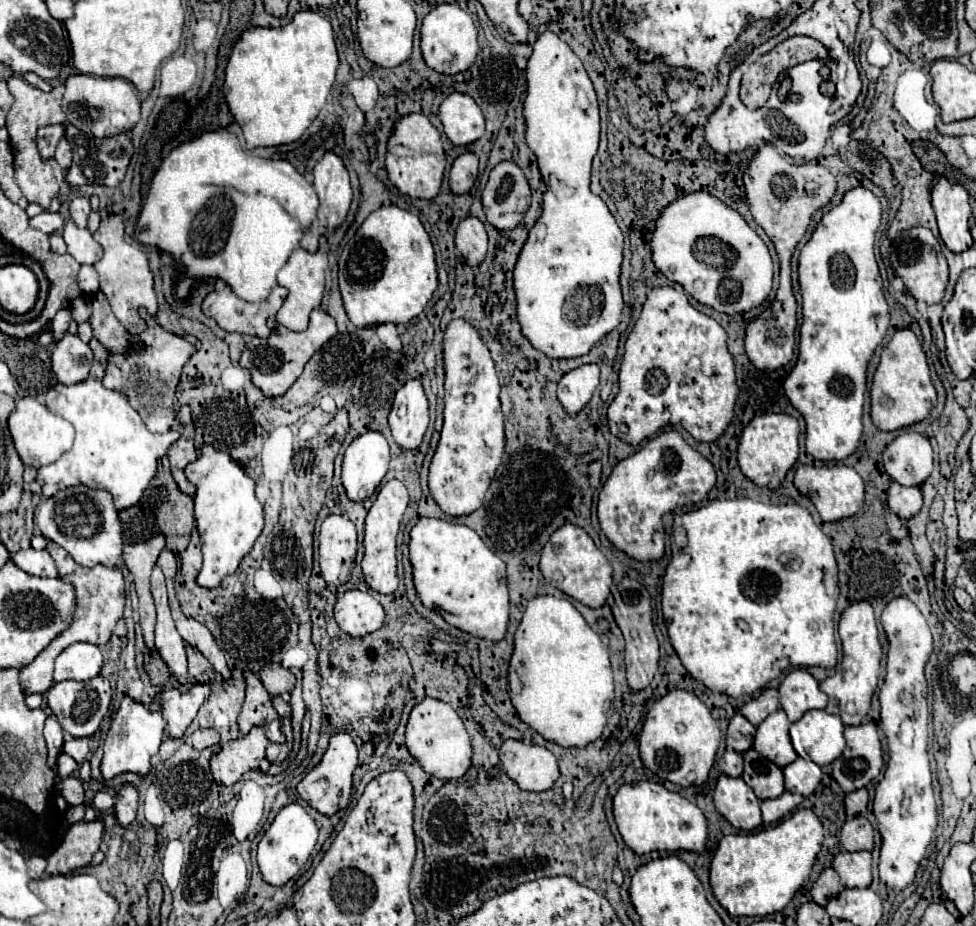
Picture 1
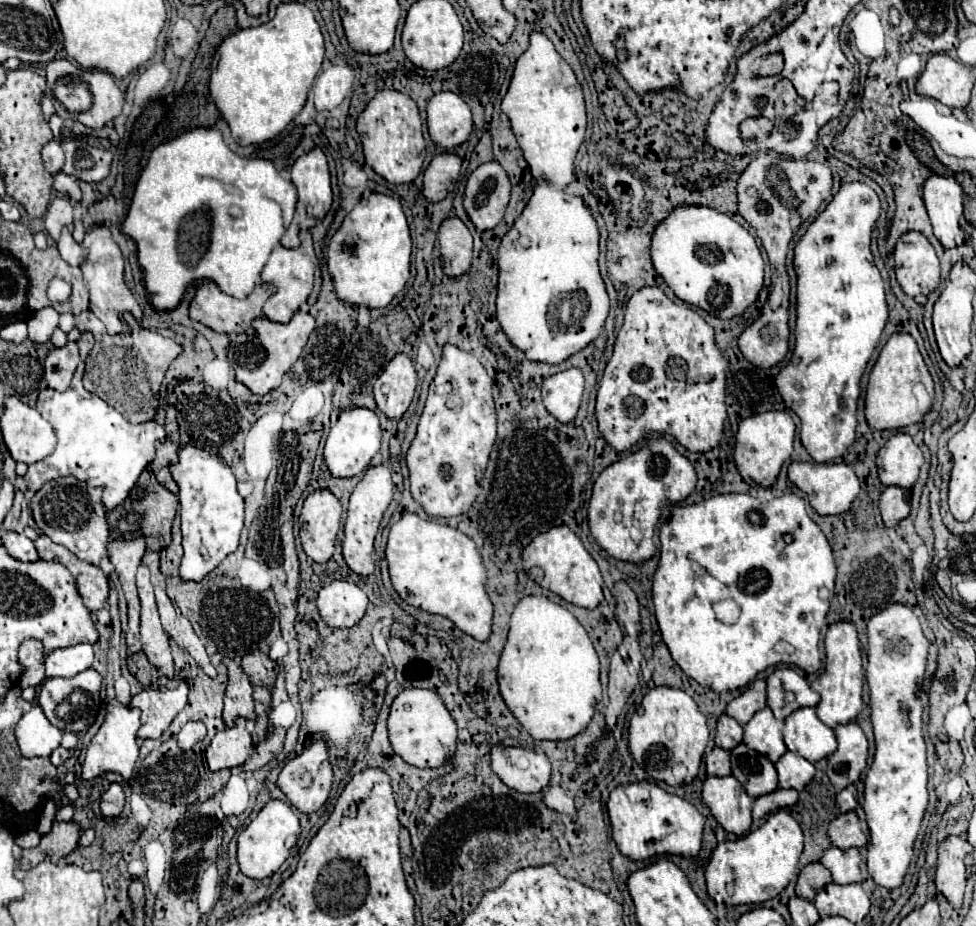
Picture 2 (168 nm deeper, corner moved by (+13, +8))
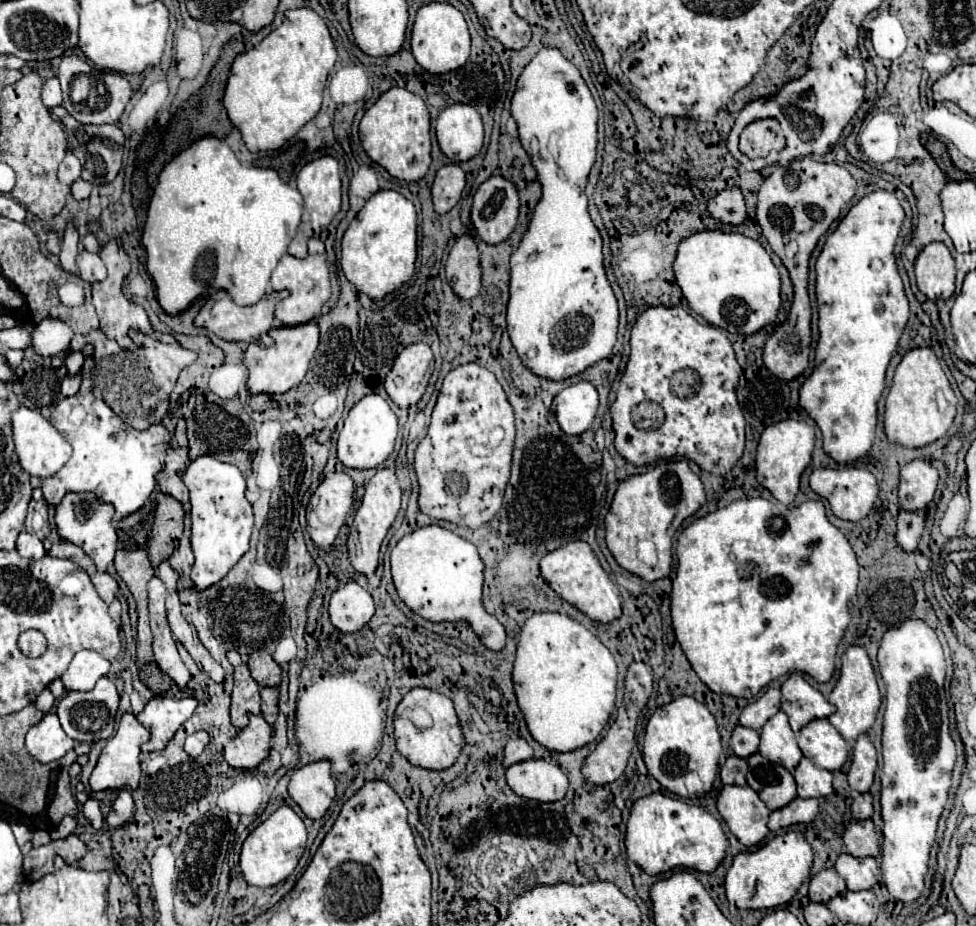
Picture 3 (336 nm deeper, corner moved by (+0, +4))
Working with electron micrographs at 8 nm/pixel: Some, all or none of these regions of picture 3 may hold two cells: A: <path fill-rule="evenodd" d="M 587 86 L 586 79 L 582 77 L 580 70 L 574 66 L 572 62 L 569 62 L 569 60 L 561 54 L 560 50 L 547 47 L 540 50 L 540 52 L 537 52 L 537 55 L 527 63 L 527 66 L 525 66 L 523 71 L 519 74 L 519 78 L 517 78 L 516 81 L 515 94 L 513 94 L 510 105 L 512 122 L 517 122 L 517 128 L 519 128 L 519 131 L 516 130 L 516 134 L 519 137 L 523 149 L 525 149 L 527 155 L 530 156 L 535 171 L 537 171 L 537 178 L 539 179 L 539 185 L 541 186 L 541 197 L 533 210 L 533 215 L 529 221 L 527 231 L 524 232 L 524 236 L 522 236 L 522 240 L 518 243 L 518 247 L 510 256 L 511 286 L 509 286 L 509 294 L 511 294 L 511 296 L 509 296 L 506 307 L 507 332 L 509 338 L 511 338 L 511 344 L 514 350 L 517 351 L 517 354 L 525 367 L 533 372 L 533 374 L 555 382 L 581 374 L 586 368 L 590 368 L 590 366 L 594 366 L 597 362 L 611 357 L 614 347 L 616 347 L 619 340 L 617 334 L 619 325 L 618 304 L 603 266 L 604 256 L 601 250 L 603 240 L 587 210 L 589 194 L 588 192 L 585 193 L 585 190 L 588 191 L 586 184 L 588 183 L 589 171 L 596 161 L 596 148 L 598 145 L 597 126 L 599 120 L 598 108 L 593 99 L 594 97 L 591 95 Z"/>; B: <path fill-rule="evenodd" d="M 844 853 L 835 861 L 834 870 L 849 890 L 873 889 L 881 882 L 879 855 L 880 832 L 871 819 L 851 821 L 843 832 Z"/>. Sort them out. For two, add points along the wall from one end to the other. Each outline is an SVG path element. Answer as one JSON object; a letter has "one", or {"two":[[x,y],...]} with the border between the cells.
{"A":"one","B":{"two":[[844,853],[850,853],[856,857],[875,856],[877,858]]}}

